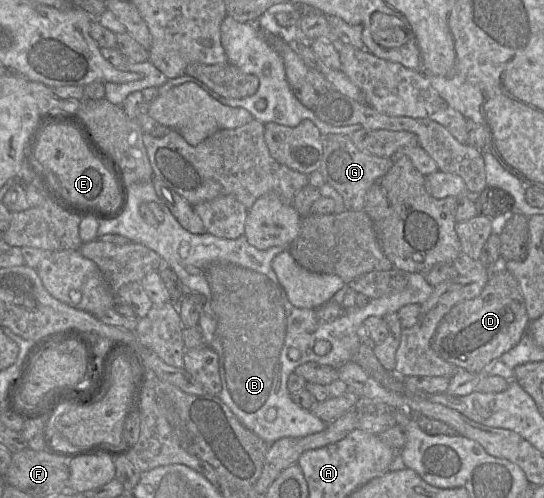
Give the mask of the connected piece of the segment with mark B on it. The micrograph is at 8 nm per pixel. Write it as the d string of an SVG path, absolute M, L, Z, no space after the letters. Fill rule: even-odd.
M151 182L128 186L128 204L123 214L116 219L99 223L97 236L105 234L119 234L153 250L175 271L184 285L184 296L198 292L206 297L198 325L205 344L219 356L222 390L218 396L246 428L268 444L283 437L304 437L319 433L327 426L292 400L287 381L298 366L315 362L339 369L355 359L361 344L357 331L368 317L383 318L387 313L398 312L405 305L421 305L434 290L427 283L424 274L405 273L408 283L404 290L370 299L364 307L347 309L334 321L319 321L315 309L297 308L290 303L272 268L273 259L289 247L275 246L259 250L244 235L237 239L227 239L207 232L192 234L161 203ZM144 202L160 204L164 212L162 223L152 226L144 220L139 212L139 207ZM317 340L325 340L331 344L327 354L317 355L314 352ZM290 348L296 348L300 352L297 361L288 358ZM270 408L277 410L277 416L272 422L266 420L266 413Z

